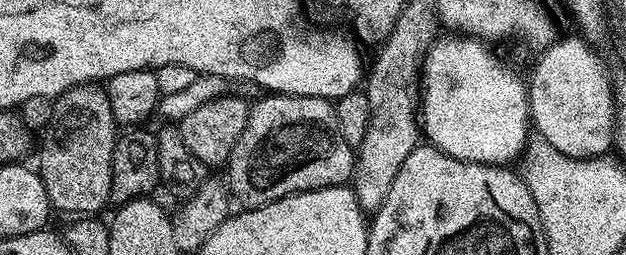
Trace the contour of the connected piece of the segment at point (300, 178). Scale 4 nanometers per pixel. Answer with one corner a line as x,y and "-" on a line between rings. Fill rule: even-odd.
268,93
264,95
265,99
260,99
257,103
253,102
248,109
248,120
246,121
246,129
242,129
242,133
238,137
238,141
234,145
234,149
230,153
226,164
226,182
229,192
237,204
243,205
245,208
251,209
260,207
264,203
272,203
276,199
281,199
287,195
293,195
299,191
317,191
323,187
339,187
347,184
352,178
352,168
354,166
354,149
346,143
345,138
339,131
339,119
336,116
336,108
327,99
319,99
318,97
310,97
309,95
281,95
279,93

